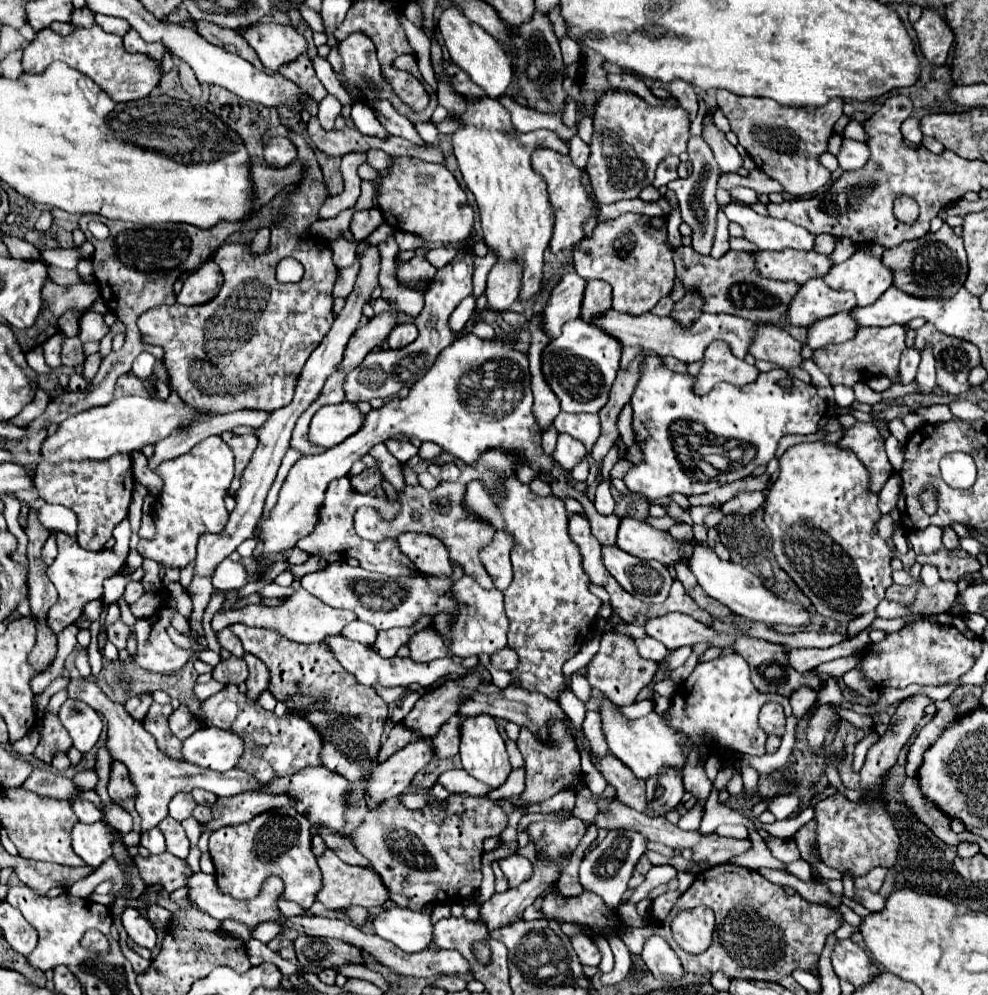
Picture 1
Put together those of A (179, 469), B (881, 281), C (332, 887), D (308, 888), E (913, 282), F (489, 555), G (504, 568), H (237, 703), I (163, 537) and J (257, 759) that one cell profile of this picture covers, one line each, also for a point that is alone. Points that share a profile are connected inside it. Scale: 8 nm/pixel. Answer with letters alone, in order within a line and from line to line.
A I
B
C
D
E
F G
H J

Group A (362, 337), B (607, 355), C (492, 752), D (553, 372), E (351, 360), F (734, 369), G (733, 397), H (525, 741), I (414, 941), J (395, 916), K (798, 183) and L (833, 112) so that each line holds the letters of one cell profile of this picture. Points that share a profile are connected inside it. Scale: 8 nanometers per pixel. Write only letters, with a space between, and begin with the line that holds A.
A E
B D
C
F
G
H
I J
K L

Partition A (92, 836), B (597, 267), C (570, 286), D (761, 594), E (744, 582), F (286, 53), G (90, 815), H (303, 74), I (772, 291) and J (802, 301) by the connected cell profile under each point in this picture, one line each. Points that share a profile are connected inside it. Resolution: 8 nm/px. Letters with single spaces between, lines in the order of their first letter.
A
B
C
D E
F
G
H
I
J

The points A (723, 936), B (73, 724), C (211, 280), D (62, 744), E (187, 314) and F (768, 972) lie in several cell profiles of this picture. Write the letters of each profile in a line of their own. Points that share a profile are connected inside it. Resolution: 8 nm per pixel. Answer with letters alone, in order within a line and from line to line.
A F
B
C
D
E

